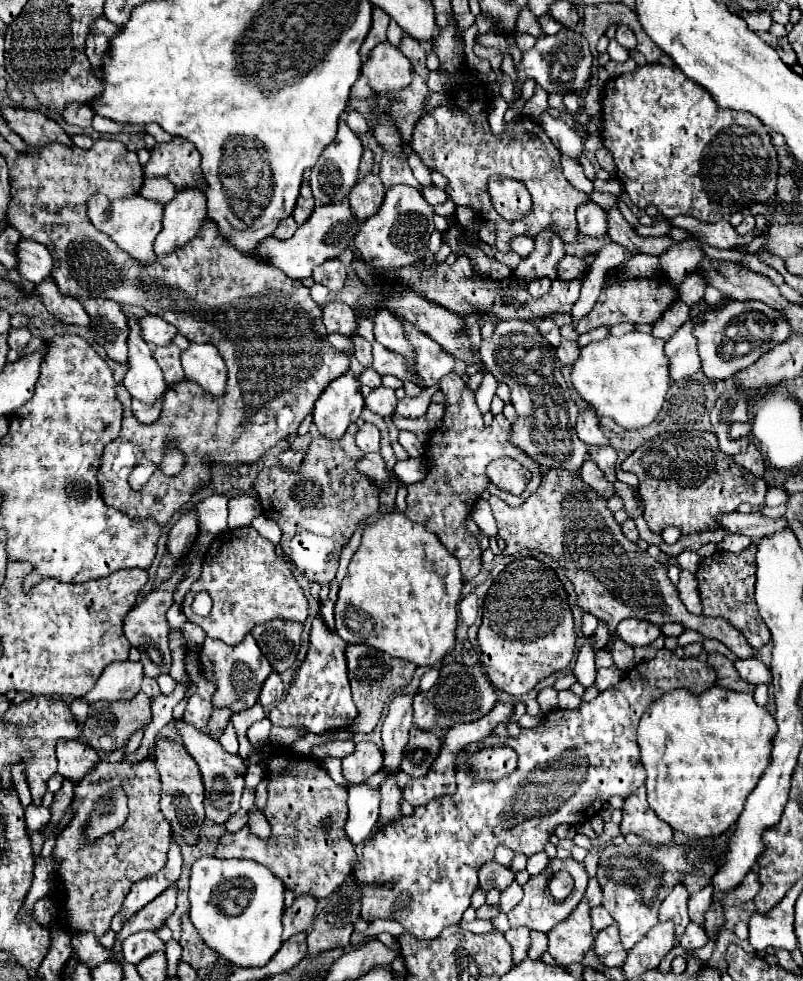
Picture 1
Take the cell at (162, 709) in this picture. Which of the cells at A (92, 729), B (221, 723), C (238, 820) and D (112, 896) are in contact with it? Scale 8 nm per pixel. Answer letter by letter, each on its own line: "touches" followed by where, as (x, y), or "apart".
A: touches (150, 712)
B: apart
C: apart
D: touches (133, 762)

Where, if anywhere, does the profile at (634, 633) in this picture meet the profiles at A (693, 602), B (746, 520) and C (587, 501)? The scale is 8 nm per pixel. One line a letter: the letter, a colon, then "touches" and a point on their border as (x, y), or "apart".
A: apart
B: apart
C: touches (637, 619)

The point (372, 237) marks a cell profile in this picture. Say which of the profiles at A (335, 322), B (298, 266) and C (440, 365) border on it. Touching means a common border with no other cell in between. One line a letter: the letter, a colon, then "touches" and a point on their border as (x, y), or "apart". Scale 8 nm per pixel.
A: apart
B: touches (356, 234)
C: apart

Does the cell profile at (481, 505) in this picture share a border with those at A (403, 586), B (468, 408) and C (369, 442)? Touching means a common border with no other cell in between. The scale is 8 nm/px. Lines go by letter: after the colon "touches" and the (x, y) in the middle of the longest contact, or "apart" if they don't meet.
A: apart
B: touches (473, 505)
C: apart

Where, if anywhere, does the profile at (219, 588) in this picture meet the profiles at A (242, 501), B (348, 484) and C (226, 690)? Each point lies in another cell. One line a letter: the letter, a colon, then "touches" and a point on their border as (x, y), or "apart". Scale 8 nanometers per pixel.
A: touches (238, 527)
B: touches (287, 560)
C: touches (227, 643)

